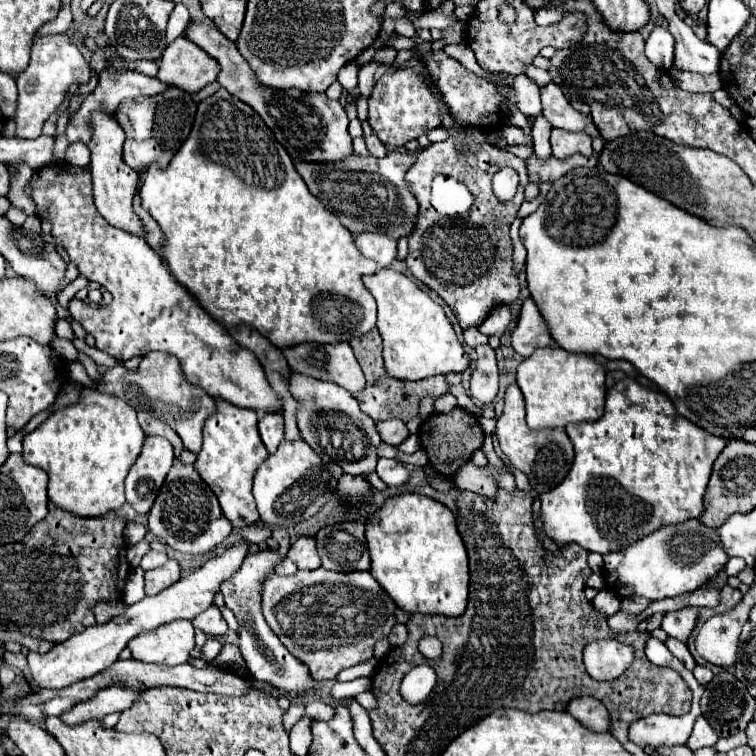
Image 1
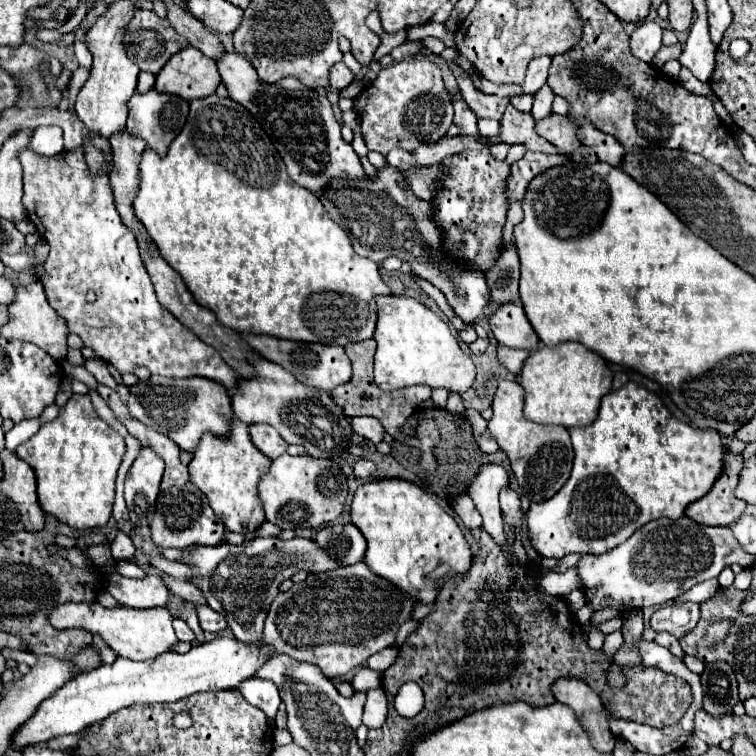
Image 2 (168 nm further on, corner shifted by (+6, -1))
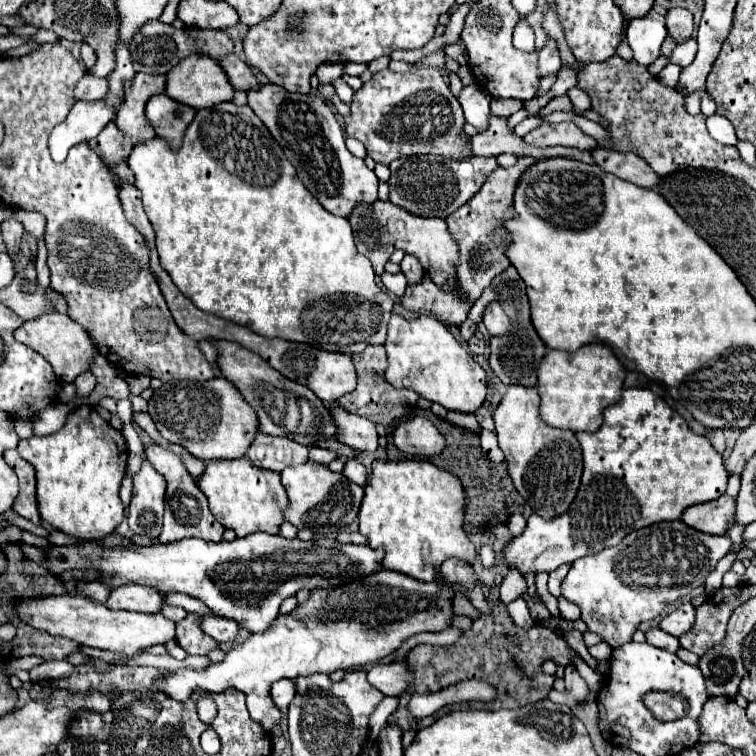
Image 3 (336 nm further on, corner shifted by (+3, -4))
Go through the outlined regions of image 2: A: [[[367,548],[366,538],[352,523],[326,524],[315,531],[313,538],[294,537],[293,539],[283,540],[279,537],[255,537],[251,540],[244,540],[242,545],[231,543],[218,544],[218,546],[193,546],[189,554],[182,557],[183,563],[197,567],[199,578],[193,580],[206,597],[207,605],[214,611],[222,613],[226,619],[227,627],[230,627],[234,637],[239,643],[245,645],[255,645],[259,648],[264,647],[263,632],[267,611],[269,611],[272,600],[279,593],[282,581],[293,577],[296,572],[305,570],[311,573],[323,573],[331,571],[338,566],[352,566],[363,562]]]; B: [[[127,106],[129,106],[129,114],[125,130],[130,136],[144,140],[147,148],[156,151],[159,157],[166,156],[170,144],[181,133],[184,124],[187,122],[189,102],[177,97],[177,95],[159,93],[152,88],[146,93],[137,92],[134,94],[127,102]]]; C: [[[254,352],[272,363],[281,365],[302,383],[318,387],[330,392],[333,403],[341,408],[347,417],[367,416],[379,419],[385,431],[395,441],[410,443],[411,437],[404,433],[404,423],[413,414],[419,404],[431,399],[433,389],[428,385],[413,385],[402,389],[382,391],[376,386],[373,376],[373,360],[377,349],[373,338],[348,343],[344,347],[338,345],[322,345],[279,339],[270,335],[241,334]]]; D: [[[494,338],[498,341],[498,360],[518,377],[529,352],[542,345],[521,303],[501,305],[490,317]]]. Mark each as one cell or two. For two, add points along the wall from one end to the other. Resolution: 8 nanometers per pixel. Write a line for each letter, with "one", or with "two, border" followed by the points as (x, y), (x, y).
A: two, border (313, 538), (325, 552), (339, 565)
B: one
C: two, border (344, 347), (345, 354), (352, 367), (352, 374), (345, 383), (339, 384), (330, 392)
D: two, border (499, 345), (502, 344), (510, 348), (522, 348), (529, 351)

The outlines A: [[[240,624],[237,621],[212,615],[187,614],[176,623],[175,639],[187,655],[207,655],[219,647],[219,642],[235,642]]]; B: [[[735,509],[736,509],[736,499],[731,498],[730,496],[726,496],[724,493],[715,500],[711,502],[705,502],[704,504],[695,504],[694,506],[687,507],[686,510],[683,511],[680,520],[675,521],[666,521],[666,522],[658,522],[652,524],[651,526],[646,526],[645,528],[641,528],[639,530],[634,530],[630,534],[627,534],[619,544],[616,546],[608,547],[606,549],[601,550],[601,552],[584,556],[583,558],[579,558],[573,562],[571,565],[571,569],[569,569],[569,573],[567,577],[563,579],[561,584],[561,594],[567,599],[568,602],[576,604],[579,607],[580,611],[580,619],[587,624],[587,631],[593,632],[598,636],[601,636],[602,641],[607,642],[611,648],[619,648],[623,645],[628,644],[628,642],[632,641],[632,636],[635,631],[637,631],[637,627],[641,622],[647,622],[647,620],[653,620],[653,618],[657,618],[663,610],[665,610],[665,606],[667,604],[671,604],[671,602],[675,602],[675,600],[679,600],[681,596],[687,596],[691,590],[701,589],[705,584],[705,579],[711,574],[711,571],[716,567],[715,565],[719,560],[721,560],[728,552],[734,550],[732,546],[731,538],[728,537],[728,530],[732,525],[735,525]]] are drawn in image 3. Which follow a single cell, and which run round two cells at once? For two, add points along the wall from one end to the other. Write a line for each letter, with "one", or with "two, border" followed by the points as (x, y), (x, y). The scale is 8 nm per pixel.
A: two, border (201, 616), (199, 618), (200, 627), (218, 642)
B: two, border (680, 519), (694, 529), (705, 533), (715, 535), (726, 534)

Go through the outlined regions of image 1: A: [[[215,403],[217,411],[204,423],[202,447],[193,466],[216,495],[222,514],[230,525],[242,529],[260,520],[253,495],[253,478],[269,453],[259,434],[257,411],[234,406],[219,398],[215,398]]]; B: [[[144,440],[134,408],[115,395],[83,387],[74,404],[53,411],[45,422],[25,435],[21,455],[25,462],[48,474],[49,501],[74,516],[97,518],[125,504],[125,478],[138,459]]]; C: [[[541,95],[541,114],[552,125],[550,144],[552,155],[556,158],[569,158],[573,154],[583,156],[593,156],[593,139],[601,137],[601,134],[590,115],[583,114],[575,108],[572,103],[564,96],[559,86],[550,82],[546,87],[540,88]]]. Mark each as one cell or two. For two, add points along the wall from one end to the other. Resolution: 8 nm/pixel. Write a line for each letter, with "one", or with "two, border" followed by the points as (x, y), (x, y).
A: one
B: one
C: two, border (553, 128), (581, 131), (592, 139)

